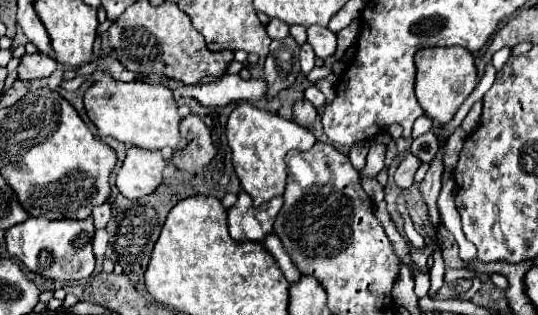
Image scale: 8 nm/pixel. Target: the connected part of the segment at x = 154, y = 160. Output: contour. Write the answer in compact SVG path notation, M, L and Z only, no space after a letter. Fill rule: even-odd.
M129 148L125 162L117 174L117 188L131 200L153 194L163 182L163 168L167 166L161 152L143 148Z

